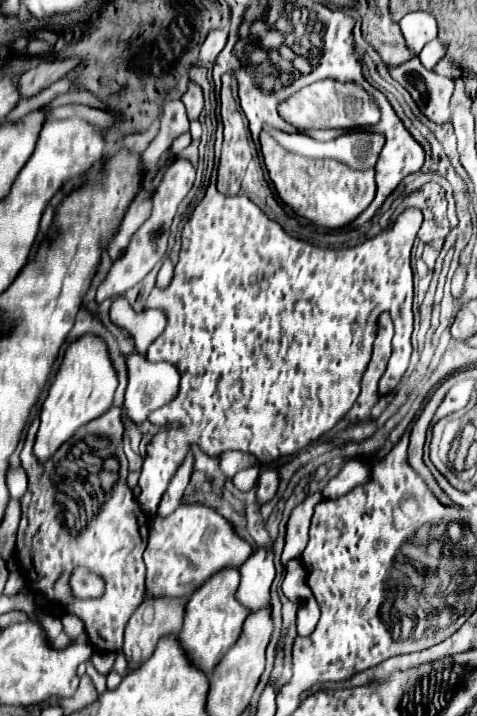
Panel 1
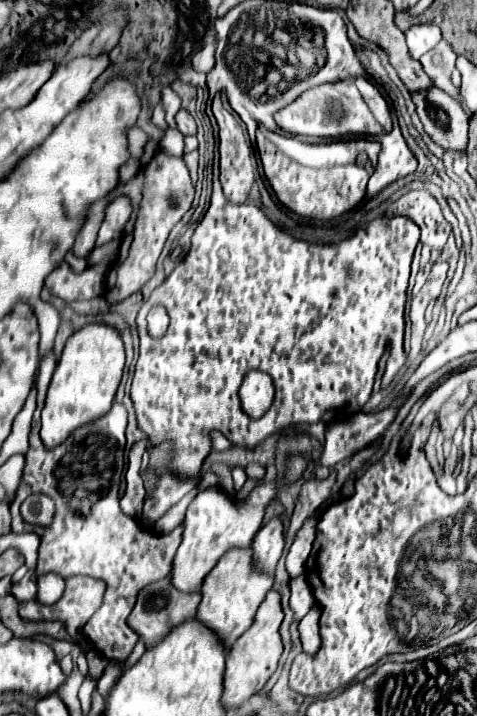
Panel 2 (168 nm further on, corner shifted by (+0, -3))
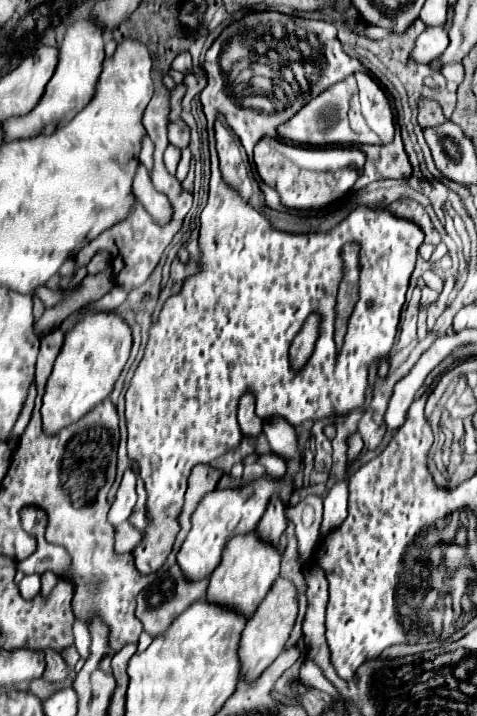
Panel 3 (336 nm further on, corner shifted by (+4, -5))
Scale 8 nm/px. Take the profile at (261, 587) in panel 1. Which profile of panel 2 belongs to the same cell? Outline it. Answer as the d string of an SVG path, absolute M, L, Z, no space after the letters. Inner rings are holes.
M272 518L258 530L258 534L252 542L254 560L268 574L274 574L274 568L276 568L280 556L282 556L282 550L284 550L282 530L284 530L282 518Z

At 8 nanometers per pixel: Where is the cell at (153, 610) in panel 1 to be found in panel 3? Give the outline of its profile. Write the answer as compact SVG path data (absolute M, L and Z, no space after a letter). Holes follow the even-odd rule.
M172 566L168 568L166 572L162 572L152 584L148 584L140 594L138 594L138 604L136 604L136 618L142 622L144 630L150 634L150 636L158 636L162 634L170 624L172 620L182 614L188 606L192 606L194 602L202 600L204 594L206 594L206 588L208 588L208 578L204 580L198 580L198 582L190 582L184 578L182 570L178 566Z

